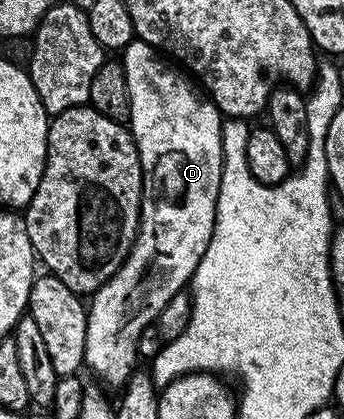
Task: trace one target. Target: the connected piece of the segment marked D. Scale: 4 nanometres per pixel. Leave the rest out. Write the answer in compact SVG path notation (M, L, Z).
M136 40L129 43L121 51L121 61L129 80L129 129L135 138L143 169L143 199L139 213L139 235L135 238L129 256L104 286L90 295L87 306L83 361L86 369L91 369L100 378L96 379L107 388L122 388L129 376L135 373L141 332L145 332L145 328L158 318L161 308L165 308L165 304L169 304L169 300L173 300L173 296L180 294L190 283L197 264L201 264L201 256L205 256L205 248L209 248L209 240L213 236L223 171L225 118L206 93L201 92L200 87L186 73L176 69L160 51L147 42Z

